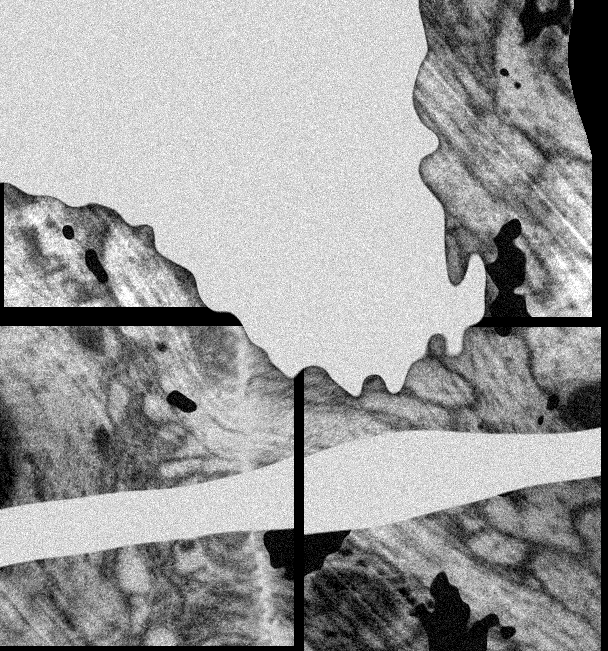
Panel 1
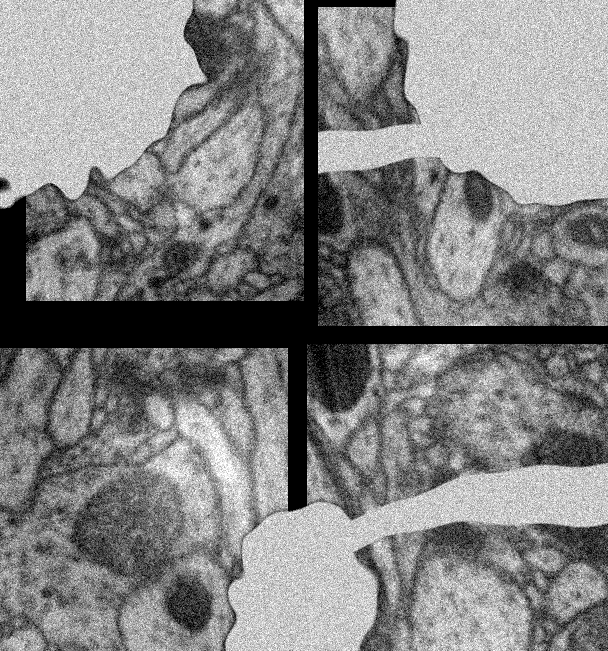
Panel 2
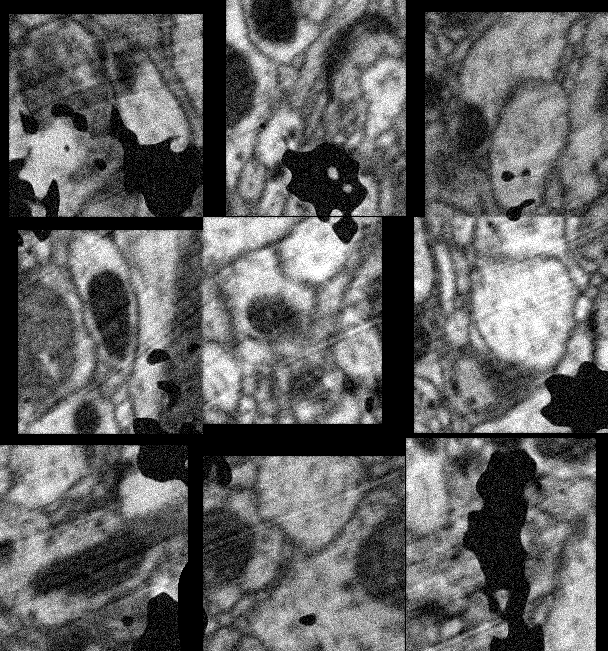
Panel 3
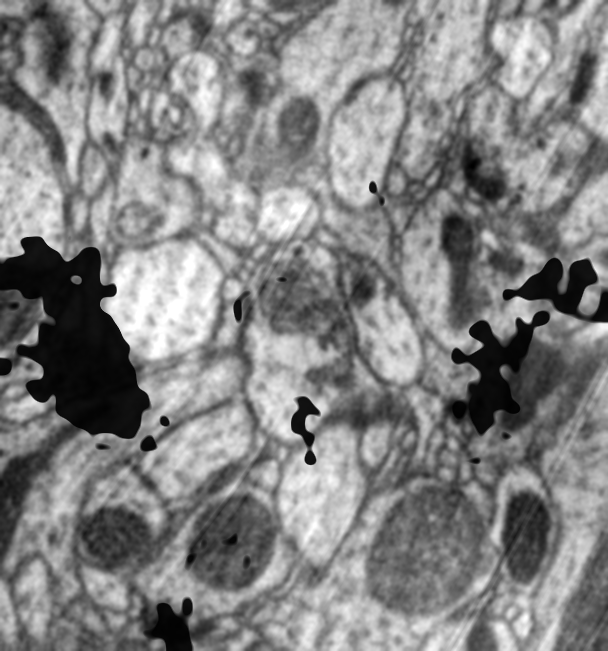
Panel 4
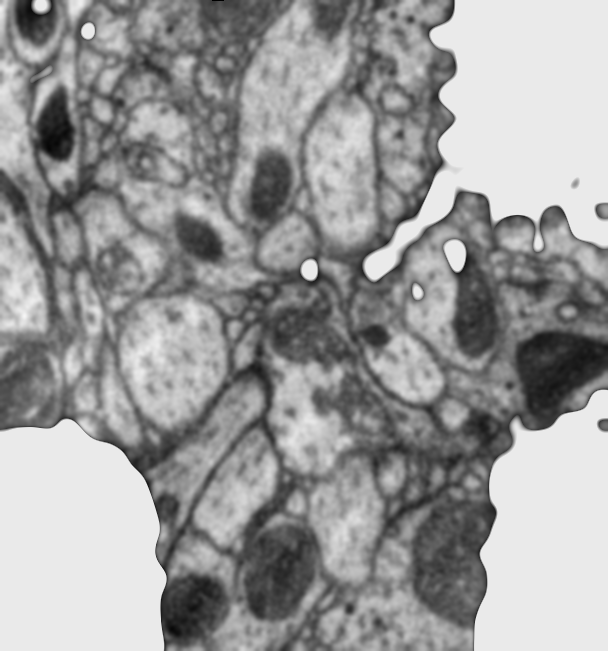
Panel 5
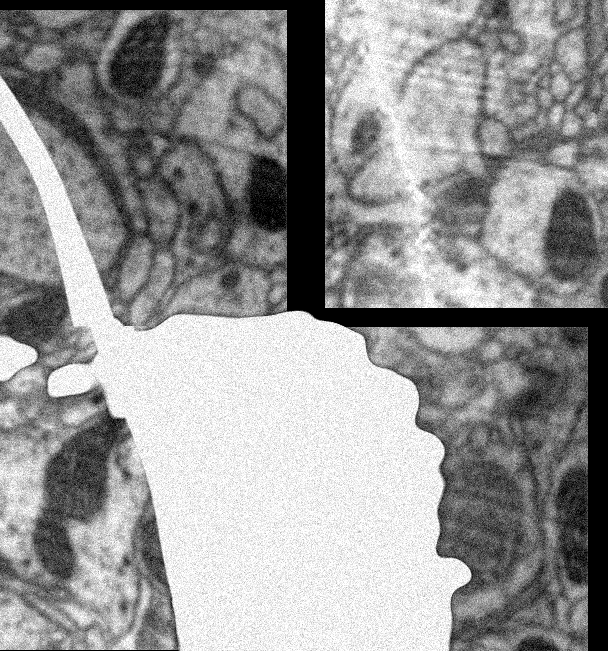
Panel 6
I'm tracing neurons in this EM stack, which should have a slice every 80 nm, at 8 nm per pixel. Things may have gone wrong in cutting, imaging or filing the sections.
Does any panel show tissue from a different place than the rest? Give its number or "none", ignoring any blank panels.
1

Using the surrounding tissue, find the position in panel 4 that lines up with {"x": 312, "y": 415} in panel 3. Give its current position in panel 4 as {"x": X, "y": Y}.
{"x": 108, "y": 634}

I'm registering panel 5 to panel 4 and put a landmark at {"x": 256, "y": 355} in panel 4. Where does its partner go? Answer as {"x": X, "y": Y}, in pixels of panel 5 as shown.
{"x": 263, "y": 390}

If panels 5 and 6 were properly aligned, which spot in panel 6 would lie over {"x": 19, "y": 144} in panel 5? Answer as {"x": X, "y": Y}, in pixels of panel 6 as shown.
{"x": 83, "y": 85}

